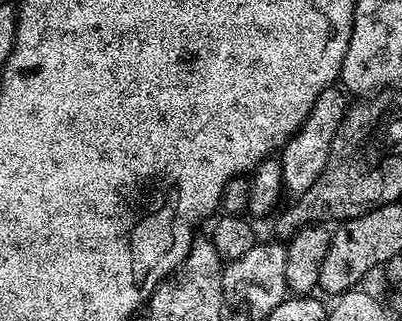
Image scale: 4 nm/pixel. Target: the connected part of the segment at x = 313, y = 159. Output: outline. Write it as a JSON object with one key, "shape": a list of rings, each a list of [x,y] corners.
{"shape":[[[340,85],[328,86],[319,92],[319,100],[315,100],[311,112],[307,112],[307,120],[303,120],[293,137],[288,138],[279,151],[281,163],[281,184],[286,195],[303,196],[315,180],[327,168],[327,160],[331,156],[331,144],[335,140],[335,132],[339,132],[339,124],[343,124],[347,109],[347,94]]]}

